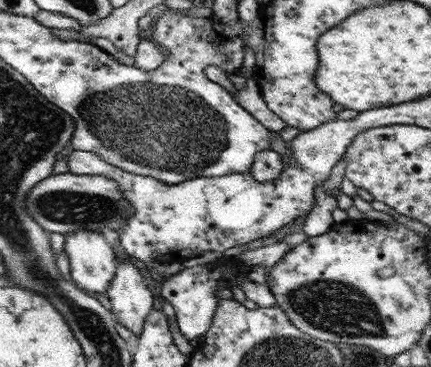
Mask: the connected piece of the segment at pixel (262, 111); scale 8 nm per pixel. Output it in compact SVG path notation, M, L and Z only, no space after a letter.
M254 77L247 79L246 87L238 90L238 102L242 105L242 108L246 108L258 121L261 121L261 124L266 129L278 133L286 128L286 122L279 116L276 116L265 103L261 87Z

